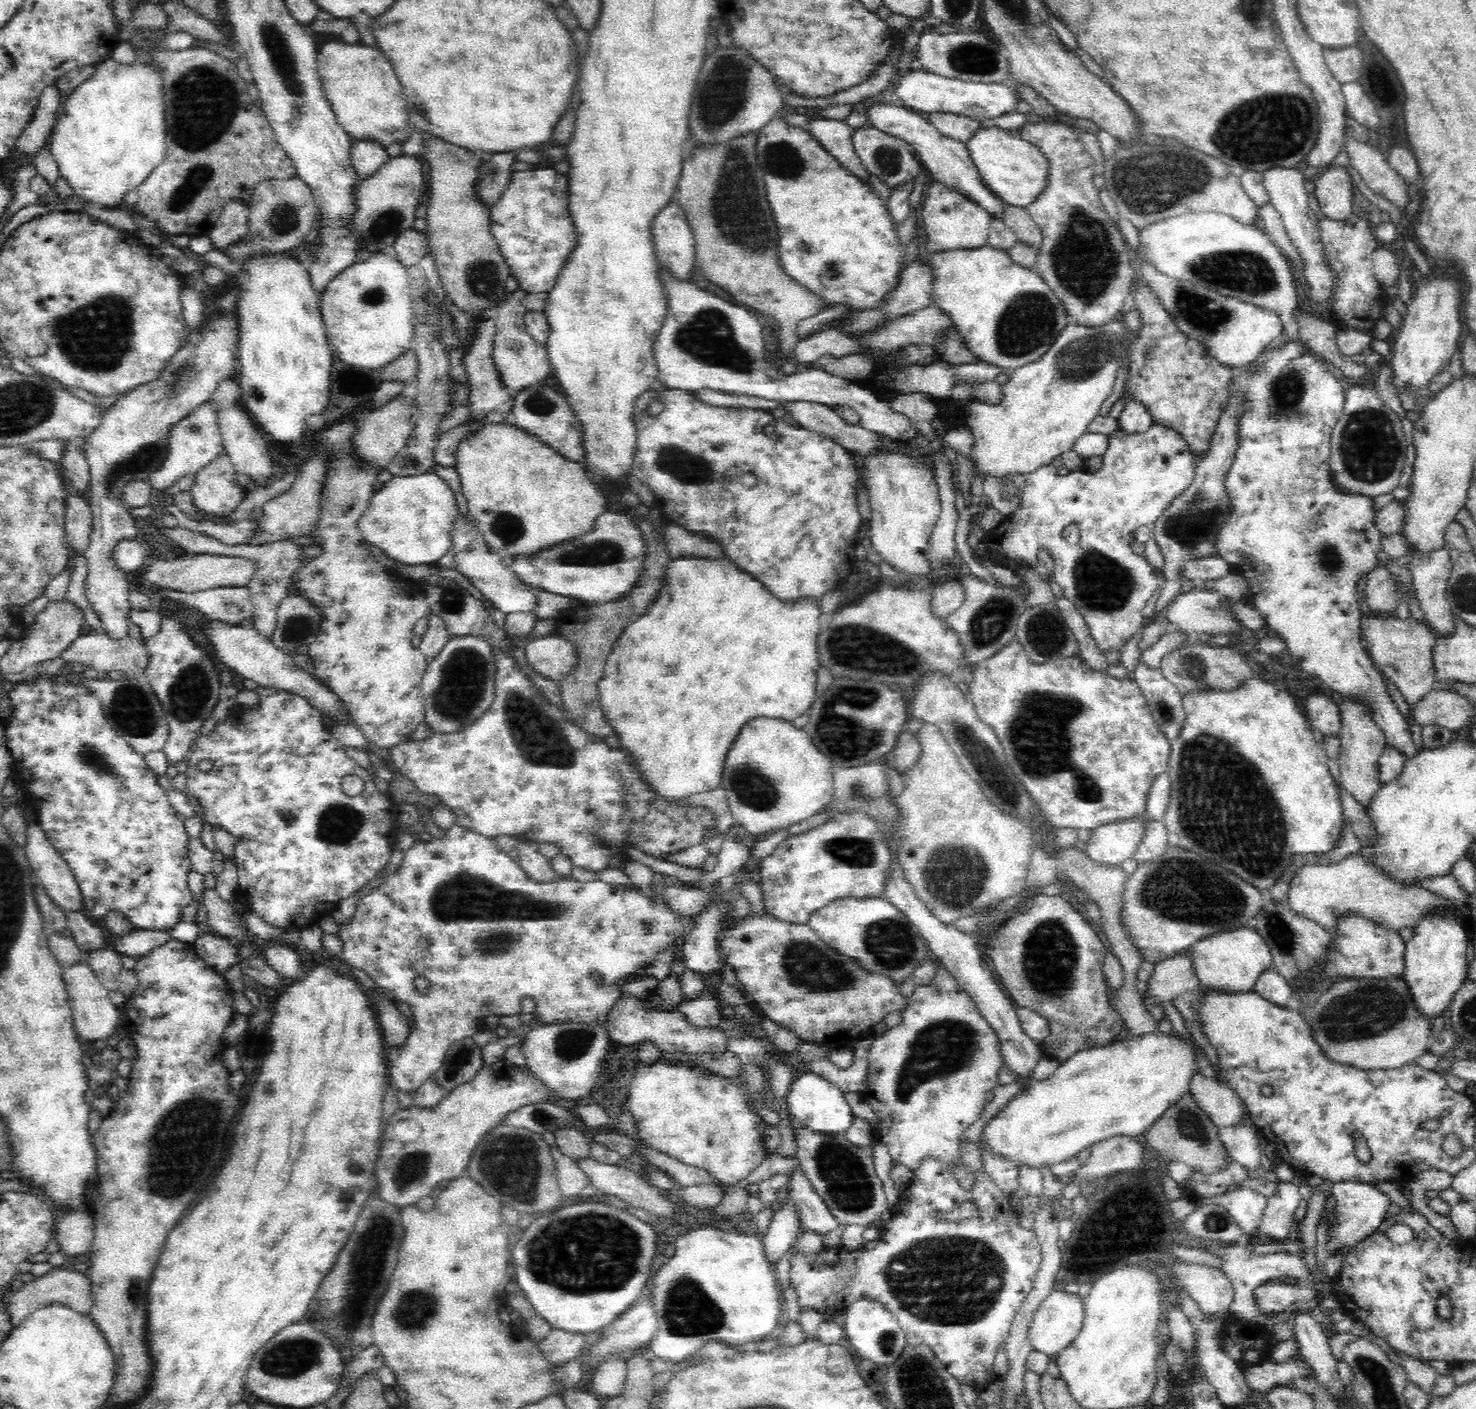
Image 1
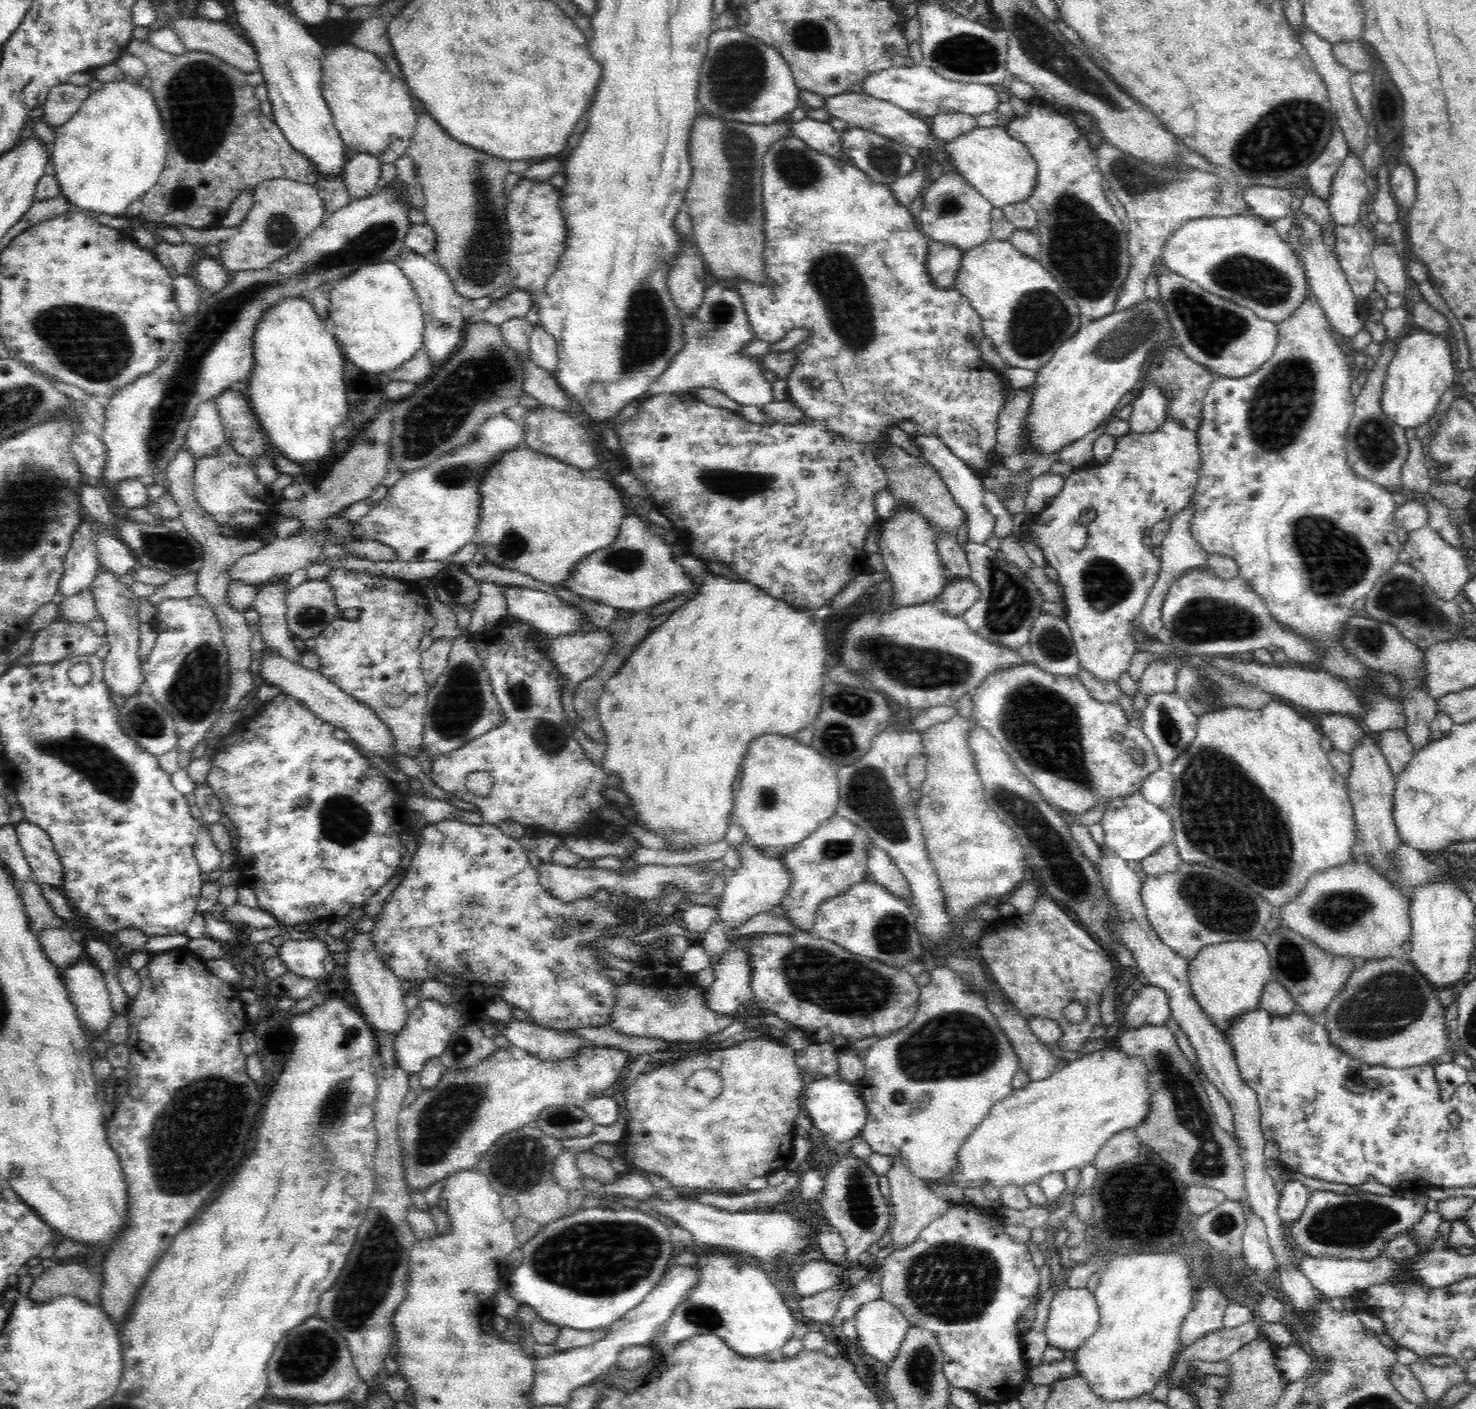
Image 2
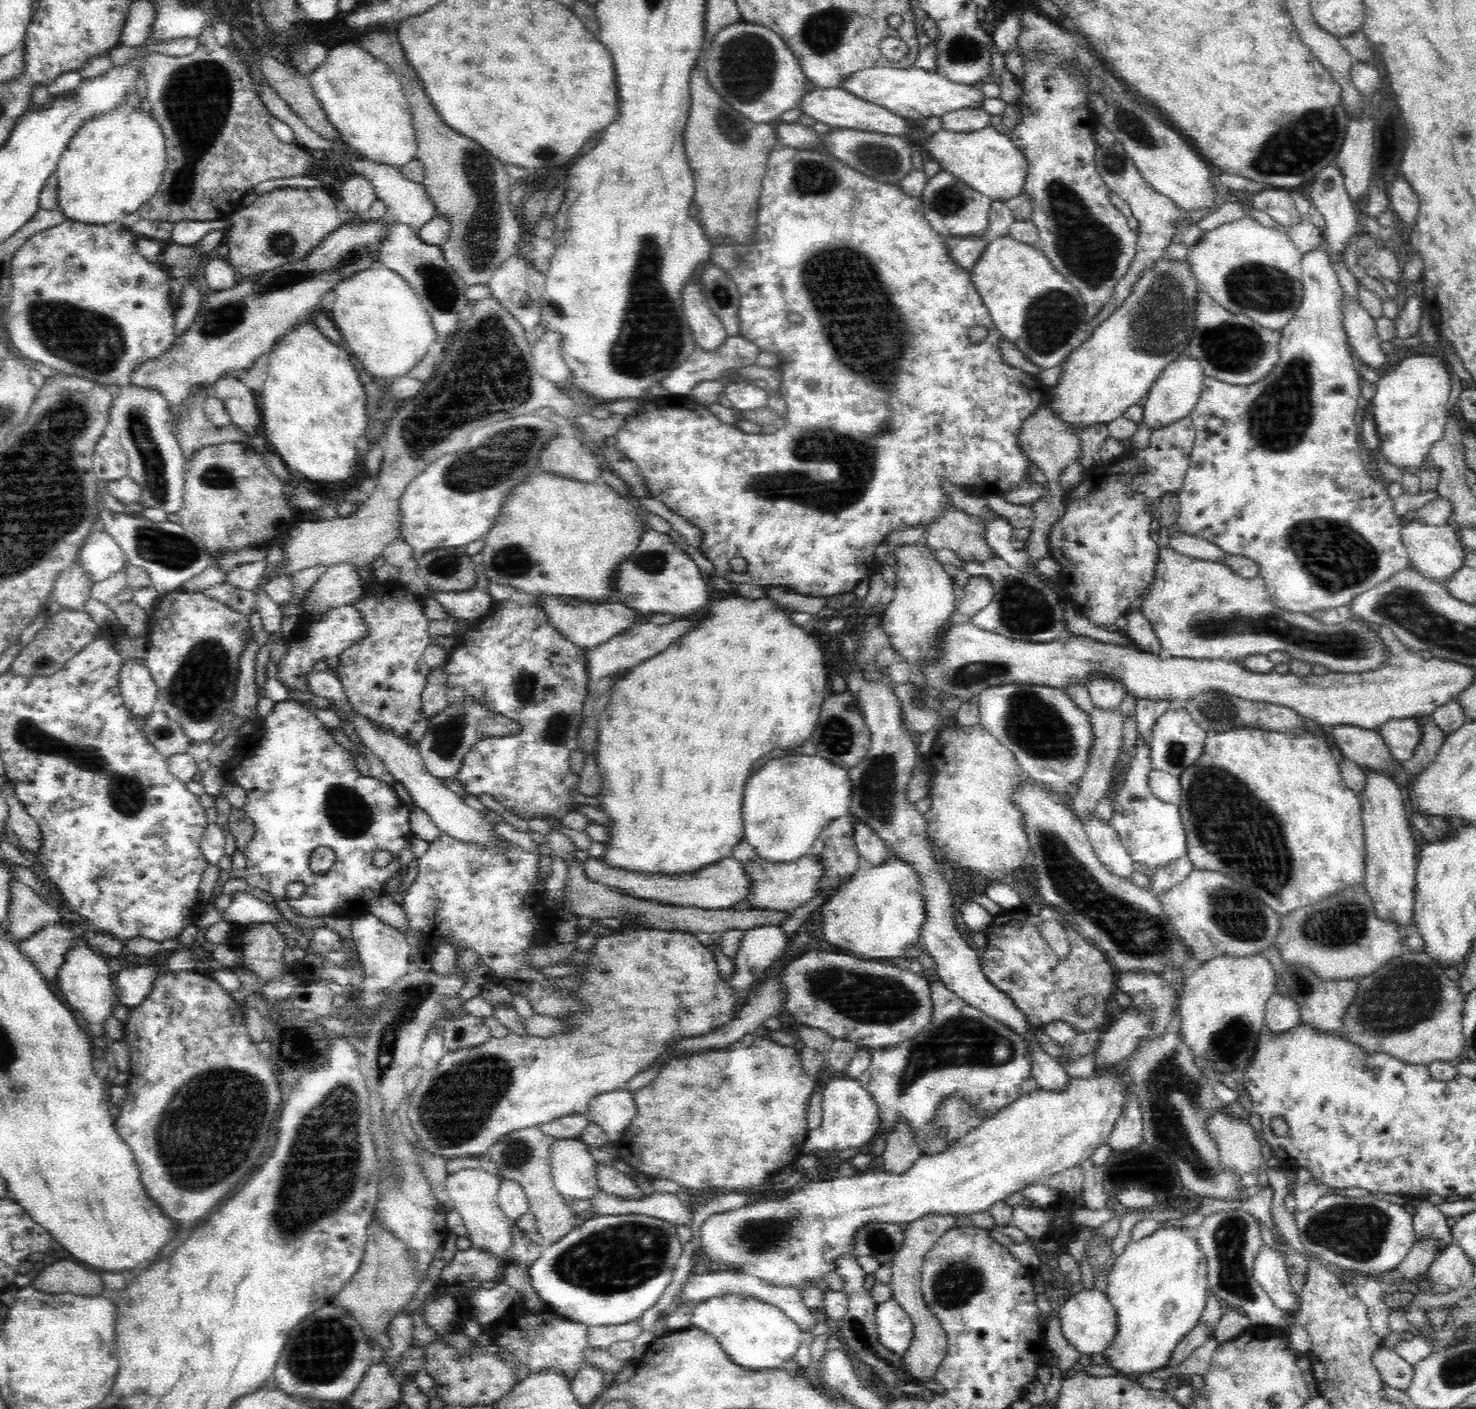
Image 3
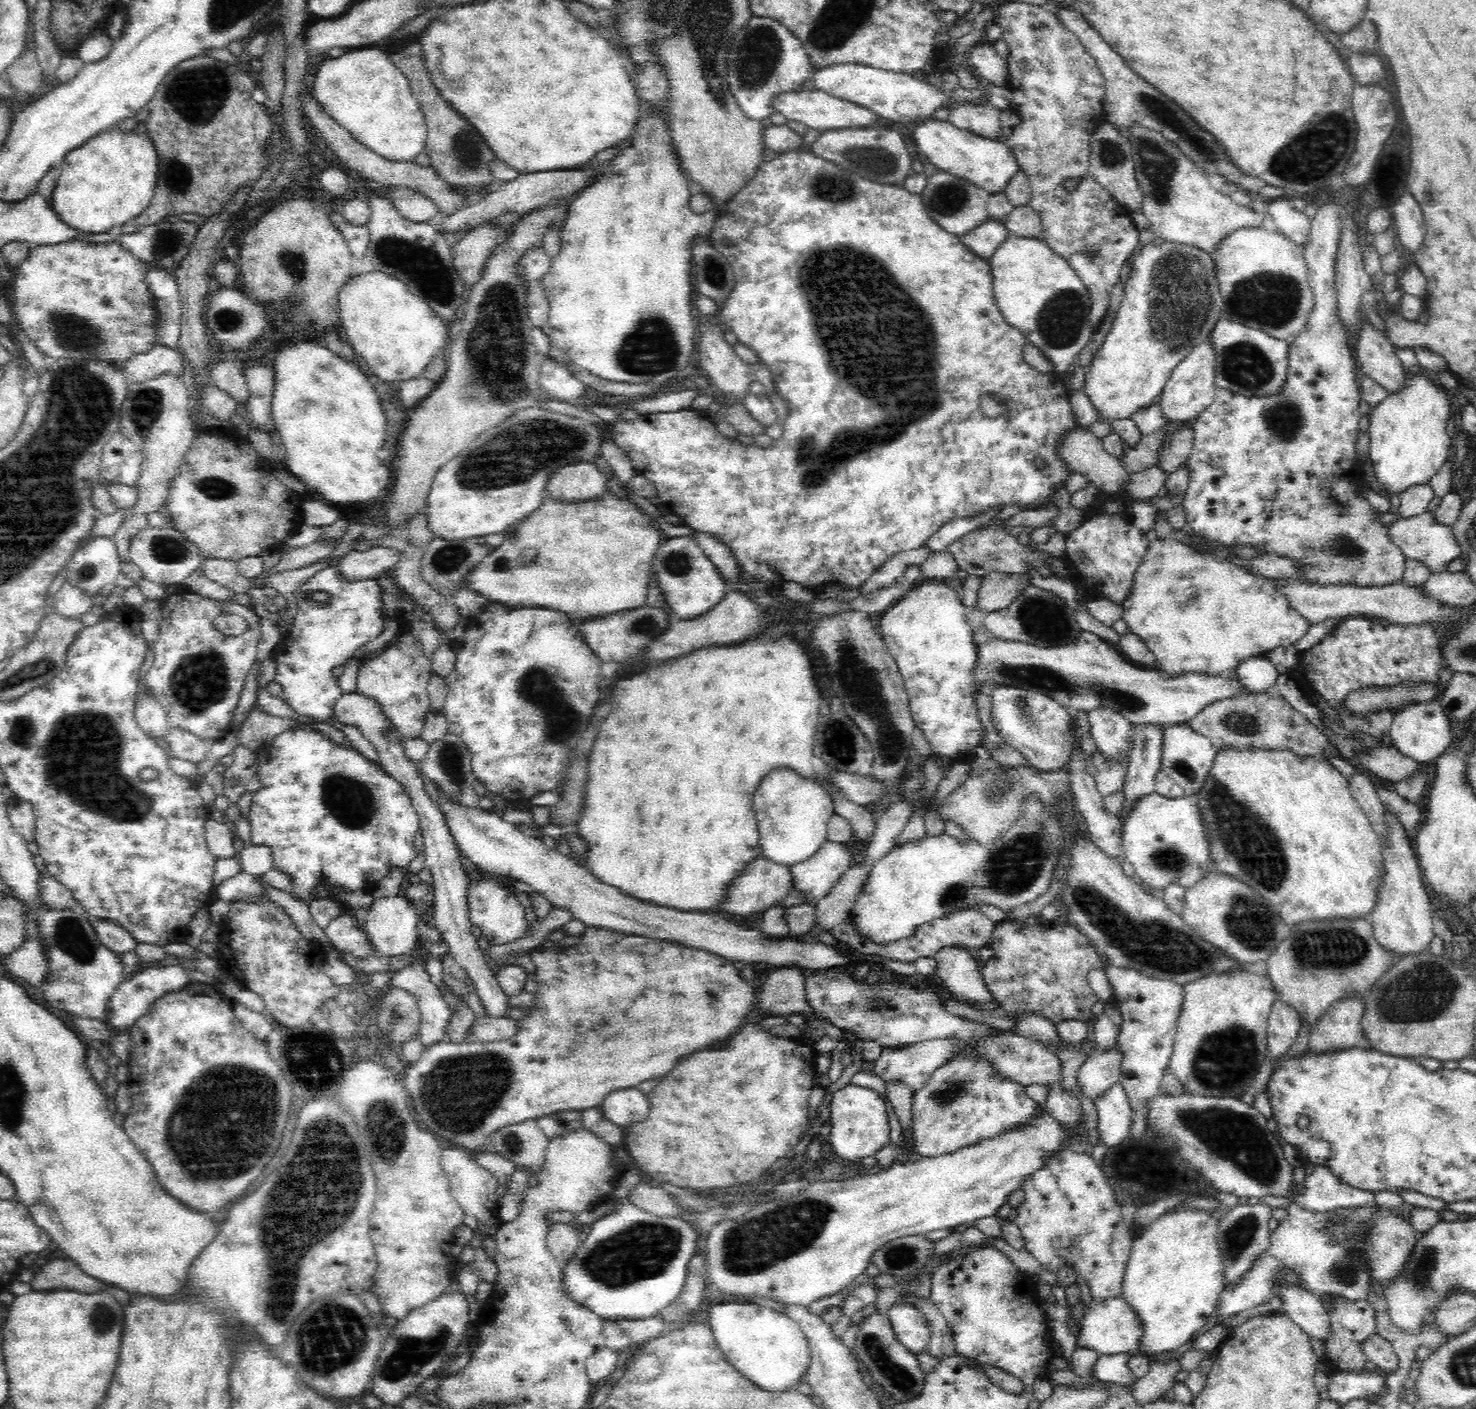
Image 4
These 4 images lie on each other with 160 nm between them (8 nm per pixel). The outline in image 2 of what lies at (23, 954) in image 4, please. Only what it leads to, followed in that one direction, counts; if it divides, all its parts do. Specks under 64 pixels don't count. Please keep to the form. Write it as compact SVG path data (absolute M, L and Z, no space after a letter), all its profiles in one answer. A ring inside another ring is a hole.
M68 928L39 931L38 939L50 962L60 969L76 963L76 960L84 954L84 944L74 941L72 931Z

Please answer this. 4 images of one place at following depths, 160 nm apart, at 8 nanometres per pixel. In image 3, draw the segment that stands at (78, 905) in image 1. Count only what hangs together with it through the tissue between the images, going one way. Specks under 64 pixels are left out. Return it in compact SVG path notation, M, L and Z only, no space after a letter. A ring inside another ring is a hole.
M4 793L3 796L9 806L10 828L18 836L23 848L27 848L26 851L34 852L37 855L41 845L41 830L38 823L26 812L24 805L20 803L14 793Z

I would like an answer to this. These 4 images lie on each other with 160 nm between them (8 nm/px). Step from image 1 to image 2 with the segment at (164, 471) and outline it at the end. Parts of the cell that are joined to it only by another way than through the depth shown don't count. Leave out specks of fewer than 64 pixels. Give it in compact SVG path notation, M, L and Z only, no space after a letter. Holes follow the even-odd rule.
M213 400L201 403L191 421L184 448L197 459L216 455L226 441L225 429Z

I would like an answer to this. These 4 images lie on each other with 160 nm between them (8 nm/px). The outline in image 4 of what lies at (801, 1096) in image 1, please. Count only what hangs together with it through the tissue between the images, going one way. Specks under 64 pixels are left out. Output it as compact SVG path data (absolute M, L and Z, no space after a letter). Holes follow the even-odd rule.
M850 1083L831 1094L829 1142L832 1154L838 1158L859 1162L884 1148L890 1140L890 1122L886 1104L872 1088Z

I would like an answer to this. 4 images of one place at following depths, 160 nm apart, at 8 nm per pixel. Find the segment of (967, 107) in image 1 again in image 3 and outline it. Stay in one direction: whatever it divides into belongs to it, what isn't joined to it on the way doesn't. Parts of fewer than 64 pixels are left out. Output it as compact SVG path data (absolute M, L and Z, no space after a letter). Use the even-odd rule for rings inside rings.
M874 67L857 70L841 80L840 88L847 90L858 98L872 104L882 106L896 116L902 118L941 117L943 114L964 107L981 107L986 96L980 89L968 84L952 82L948 77L937 71L927 71L918 67L898 68Z

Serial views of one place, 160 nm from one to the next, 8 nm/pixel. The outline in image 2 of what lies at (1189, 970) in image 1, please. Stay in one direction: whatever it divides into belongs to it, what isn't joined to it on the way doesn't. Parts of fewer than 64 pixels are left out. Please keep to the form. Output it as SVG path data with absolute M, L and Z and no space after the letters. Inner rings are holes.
M1144 985L1132 1001L1120 1009L1119 1023L1124 1030L1134 1030L1150 1024L1164 1025L1171 1018L1168 995L1154 985Z

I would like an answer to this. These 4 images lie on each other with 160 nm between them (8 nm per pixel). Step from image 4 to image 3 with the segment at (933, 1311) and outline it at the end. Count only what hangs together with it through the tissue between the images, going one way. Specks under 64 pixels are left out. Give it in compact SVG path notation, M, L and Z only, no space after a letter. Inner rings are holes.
M930 1214L924 1216L916 1222L903 1227L904 1230L904 1244L902 1248L896 1252L896 1256L892 1258L891 1264L891 1282L889 1284L892 1289L893 1299L904 1307L904 1310L910 1319L912 1319L912 1327L914 1327L914 1336L912 1336L912 1345L908 1351L902 1356L906 1371L909 1376L915 1380L912 1384L924 1384L926 1381L934 1380L936 1369L940 1368L940 1364L944 1361L948 1349L948 1339L942 1327L942 1323L936 1319L934 1313L928 1309L926 1301L922 1294L922 1287L920 1287L920 1280L922 1280L922 1264L924 1264L924 1256L932 1250L932 1246L940 1240L940 1236L944 1236L944 1232L948 1232L950 1228L956 1226L956 1215L940 1216L939 1214Z

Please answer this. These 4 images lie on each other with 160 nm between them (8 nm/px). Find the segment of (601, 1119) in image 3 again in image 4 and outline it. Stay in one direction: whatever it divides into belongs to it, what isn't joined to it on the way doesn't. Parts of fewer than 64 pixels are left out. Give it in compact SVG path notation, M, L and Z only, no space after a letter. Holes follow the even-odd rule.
M636 1086L608 1094L600 1105L604 1117L618 1125L622 1132L632 1123L648 1118L650 1112L648 1095Z

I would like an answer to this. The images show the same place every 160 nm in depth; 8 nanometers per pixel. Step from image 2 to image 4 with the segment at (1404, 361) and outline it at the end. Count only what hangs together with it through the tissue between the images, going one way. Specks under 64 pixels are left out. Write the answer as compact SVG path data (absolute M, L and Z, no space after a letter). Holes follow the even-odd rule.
M1419 368L1406 376L1402 391L1388 395L1370 411L1370 460L1379 484L1377 492L1384 498L1400 497L1404 490L1430 482L1445 464L1452 450L1452 439L1446 430L1454 419L1450 412L1451 396Z

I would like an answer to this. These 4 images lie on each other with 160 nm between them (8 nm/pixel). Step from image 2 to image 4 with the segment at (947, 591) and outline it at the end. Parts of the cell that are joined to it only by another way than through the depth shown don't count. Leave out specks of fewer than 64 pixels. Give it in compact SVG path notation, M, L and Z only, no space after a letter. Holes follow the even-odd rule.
M990 572L982 577L982 586L978 590L978 610L990 613L1008 608L1028 586L1032 586L1032 581L1024 573Z

